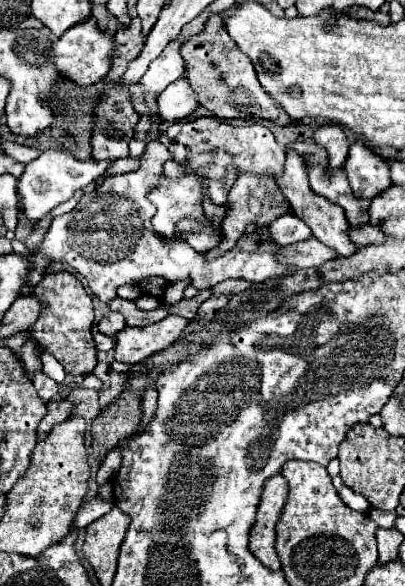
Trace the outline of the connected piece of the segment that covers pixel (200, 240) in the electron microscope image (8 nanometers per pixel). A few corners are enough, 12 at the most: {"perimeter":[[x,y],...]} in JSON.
{"perimeter":[[204,231],[186,235],[196,251],[210,251],[218,245],[220,235]]}

